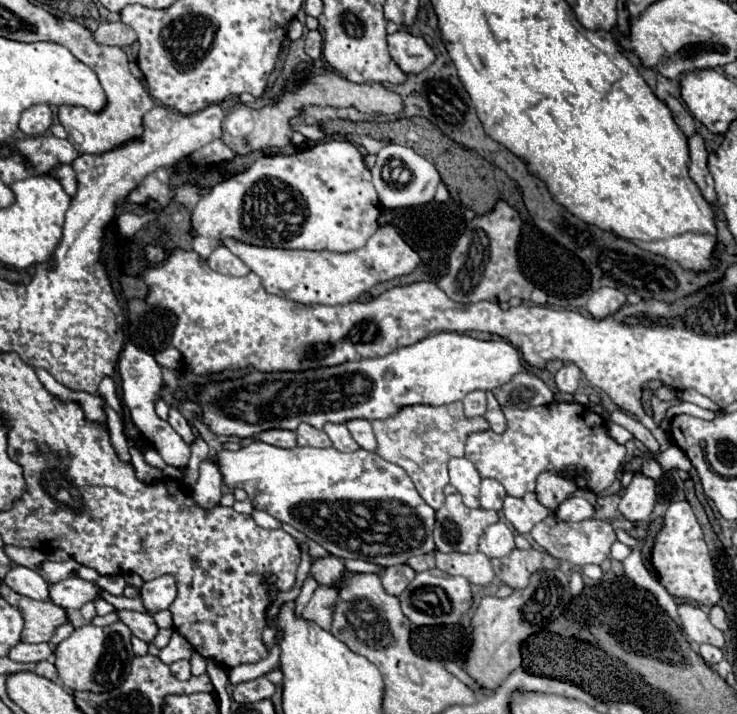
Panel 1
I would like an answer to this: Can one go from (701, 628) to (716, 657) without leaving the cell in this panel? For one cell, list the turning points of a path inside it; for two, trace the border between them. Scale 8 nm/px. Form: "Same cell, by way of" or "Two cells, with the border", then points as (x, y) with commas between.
Two cells, with the border (689, 643), (692, 643), (692, 645), (710, 644), (714, 647), (718, 647)

